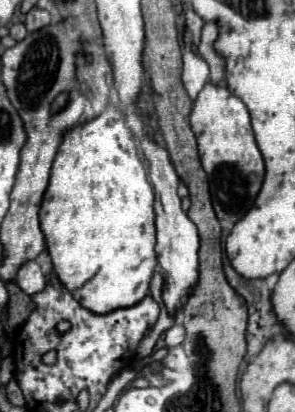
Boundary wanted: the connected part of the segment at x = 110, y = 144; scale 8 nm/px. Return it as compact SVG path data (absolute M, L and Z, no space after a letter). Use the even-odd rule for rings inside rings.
M108 106L102 116L68 130L54 158L50 184L40 204L40 228L58 280L68 282L70 294L74 294L86 310L94 310L94 314L134 306L148 296L150 278L158 266L154 188L148 172L150 164L144 154L138 154L136 138L122 122L122 112L116 106Z

